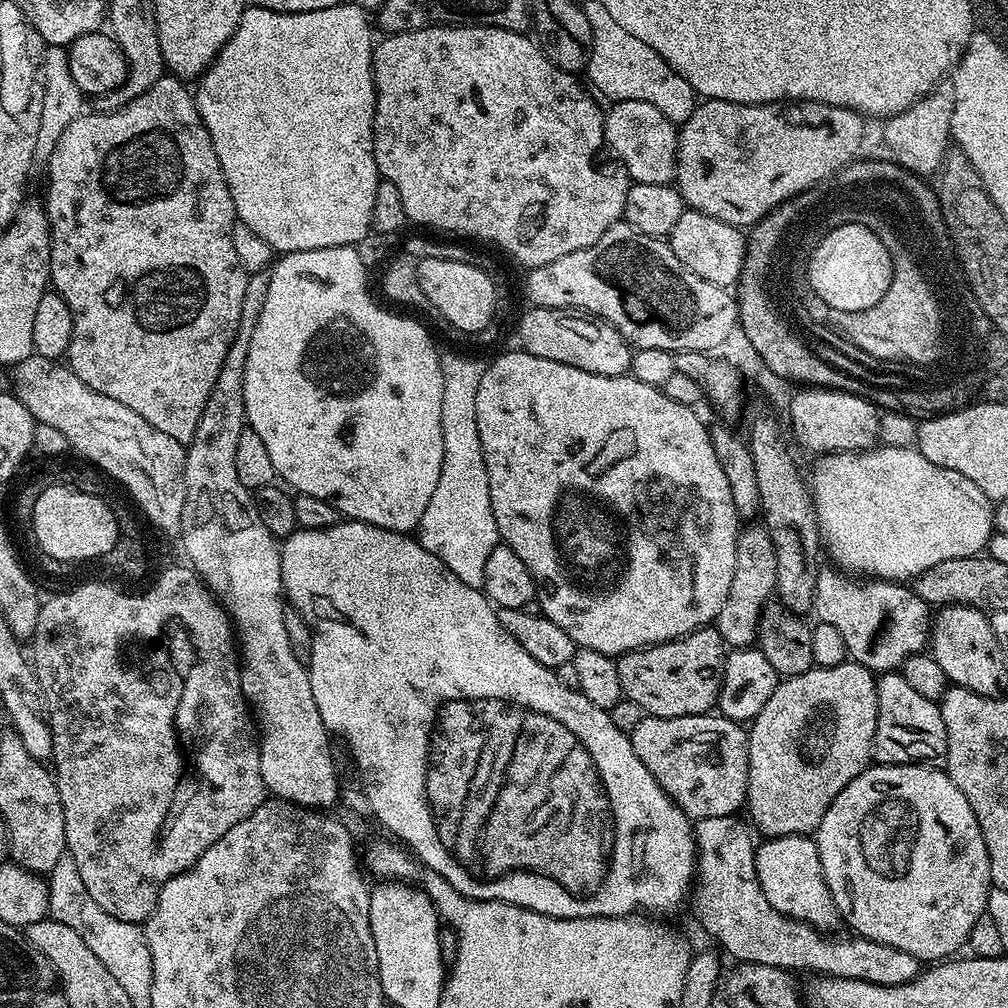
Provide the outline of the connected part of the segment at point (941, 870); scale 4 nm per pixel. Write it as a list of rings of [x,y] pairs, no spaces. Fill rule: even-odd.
[[[876,764],[869,766],[854,782],[850,782],[830,802],[822,822],[816,827],[814,839],[818,846],[818,854],[822,858],[822,874],[826,878],[826,886],[830,886],[830,894],[834,898],[834,906],[838,906],[840,919],[845,925],[853,928],[857,937],[874,942],[882,942],[886,948],[906,950],[918,962],[943,962],[955,957],[961,947],[967,945],[970,930],[974,930],[974,922],[985,915],[988,906],[988,893],[992,879],[990,878],[990,858],[986,854],[986,842],[982,838],[982,830],[978,826],[978,818],[974,818],[974,810],[970,810],[970,802],[966,802],[966,794],[954,786],[947,771],[936,766],[922,764]]]

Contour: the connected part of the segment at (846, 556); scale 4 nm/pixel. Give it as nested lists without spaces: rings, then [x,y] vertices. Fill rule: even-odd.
[[[888,444],[885,448],[873,446],[865,448],[863,452],[830,452],[819,457],[820,460],[812,468],[812,482],[810,478],[810,493],[812,506],[816,511],[816,523],[820,534],[820,543],[823,551],[828,551],[828,556],[837,569],[848,574],[859,574],[864,578],[875,578],[887,582],[912,582],[930,566],[938,566],[938,562],[946,562],[950,558],[966,558],[967,556],[981,555],[987,549],[988,539],[994,535],[992,518],[994,515],[993,505],[986,494],[982,492],[963,474],[958,474],[954,469],[943,469],[936,466],[920,453],[916,446],[899,448],[896,444]]]

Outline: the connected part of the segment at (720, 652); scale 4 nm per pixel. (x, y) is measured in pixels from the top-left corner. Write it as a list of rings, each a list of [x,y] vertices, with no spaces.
[[[714,626],[694,630],[677,640],[667,640],[664,644],[651,644],[649,648],[637,648],[635,652],[623,652],[615,657],[618,666],[618,682],[622,682],[623,699],[638,702],[645,714],[658,718],[682,718],[683,716],[703,716],[717,707],[720,687],[724,681],[724,657],[726,645],[722,634]]]

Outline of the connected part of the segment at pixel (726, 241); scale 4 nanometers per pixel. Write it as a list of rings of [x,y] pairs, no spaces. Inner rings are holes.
[[[685,210],[682,218],[674,222],[674,230],[666,239],[686,270],[694,270],[698,278],[706,278],[706,282],[714,282],[714,286],[731,289],[739,281],[743,270],[746,251],[744,235],[741,229],[718,218],[710,218],[710,214]]]

